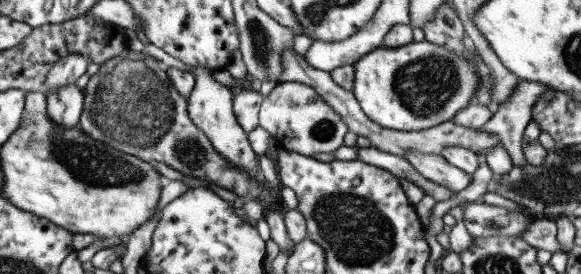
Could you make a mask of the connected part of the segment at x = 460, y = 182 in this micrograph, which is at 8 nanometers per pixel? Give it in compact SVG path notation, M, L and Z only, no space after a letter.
M409 152L404 158L425 178L455 193L470 186L472 175L450 164L441 154Z

